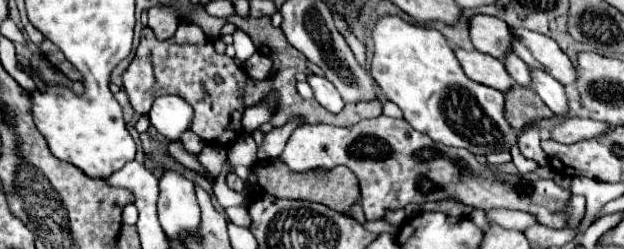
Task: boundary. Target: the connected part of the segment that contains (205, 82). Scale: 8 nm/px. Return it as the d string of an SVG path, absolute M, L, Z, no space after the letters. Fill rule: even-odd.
M181 23L177 33L167 41L155 39L155 33L145 27L141 31L137 53L123 73L123 85L129 95L129 103L139 115L149 113L157 95L179 95L193 107L193 121L189 129L203 141L217 141L223 147L231 145L241 131L241 117L245 109L241 101L241 89L245 87L245 79L245 71L237 67L231 57L217 55L213 43L207 41L205 33L195 23ZM217 77L223 81L217 83Z

